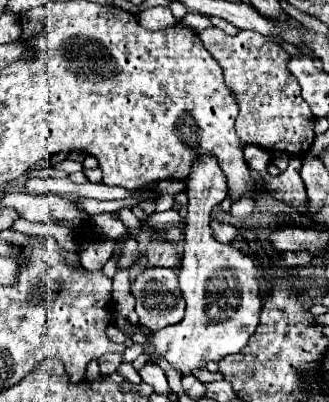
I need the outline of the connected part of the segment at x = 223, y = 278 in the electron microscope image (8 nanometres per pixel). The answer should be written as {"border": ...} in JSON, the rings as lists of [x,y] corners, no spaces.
{"border":[[[205,155],[205,159],[197,157],[197,161],[193,163],[193,169],[187,177],[187,197],[189,203],[185,251],[179,271],[179,287],[181,293],[185,293],[187,313],[181,323],[165,327],[147,337],[157,347],[157,351],[177,371],[181,371],[181,375],[189,375],[195,367],[205,367],[207,361],[217,361],[219,357],[239,353],[249,343],[249,337],[255,333],[261,313],[261,289],[257,281],[259,273],[255,261],[243,255],[243,271],[223,271],[227,269],[227,263],[223,263],[223,255],[205,255],[223,249],[223,245],[213,239],[209,229],[209,215],[213,207],[217,207],[227,197],[225,173],[221,173],[221,167],[217,165],[217,159],[213,155]]]}

